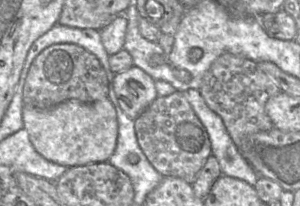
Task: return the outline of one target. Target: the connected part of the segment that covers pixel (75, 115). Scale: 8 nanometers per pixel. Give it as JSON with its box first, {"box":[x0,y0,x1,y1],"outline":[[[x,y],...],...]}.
{"box":[23,99,118,168],"outline":[[[72,99],[48,109],[23,107],[23,129],[28,133],[34,149],[46,160],[68,168],[92,163],[107,162],[115,151],[118,138],[118,120],[116,110],[111,101],[104,100],[83,103]]]}

